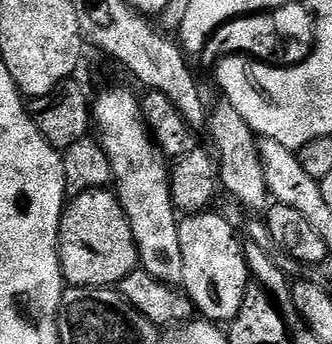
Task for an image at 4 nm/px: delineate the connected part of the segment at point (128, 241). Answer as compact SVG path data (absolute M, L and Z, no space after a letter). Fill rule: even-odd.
M104 187L76 193L66 203L65 212L61 215L61 233L57 243L61 249L61 274L65 278L66 285L74 288L108 288L120 285L123 277L139 264L137 243L131 234L127 214L117 201L116 195Z

